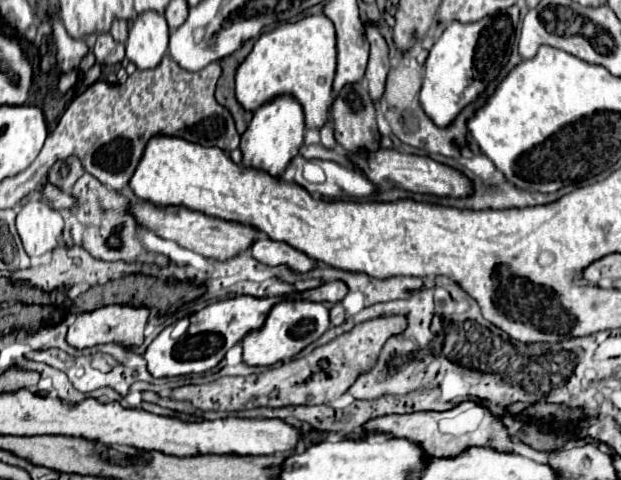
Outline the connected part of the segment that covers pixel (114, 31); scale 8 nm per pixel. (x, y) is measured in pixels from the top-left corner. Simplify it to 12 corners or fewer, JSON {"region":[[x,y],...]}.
{"region":[[124,19],[114,21],[110,35],[124,43],[128,35],[128,23]]}

